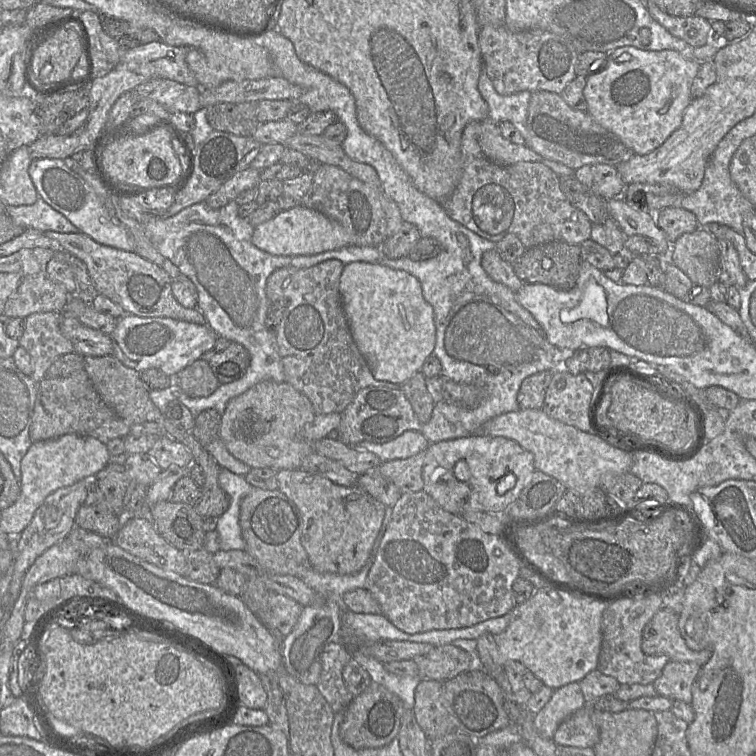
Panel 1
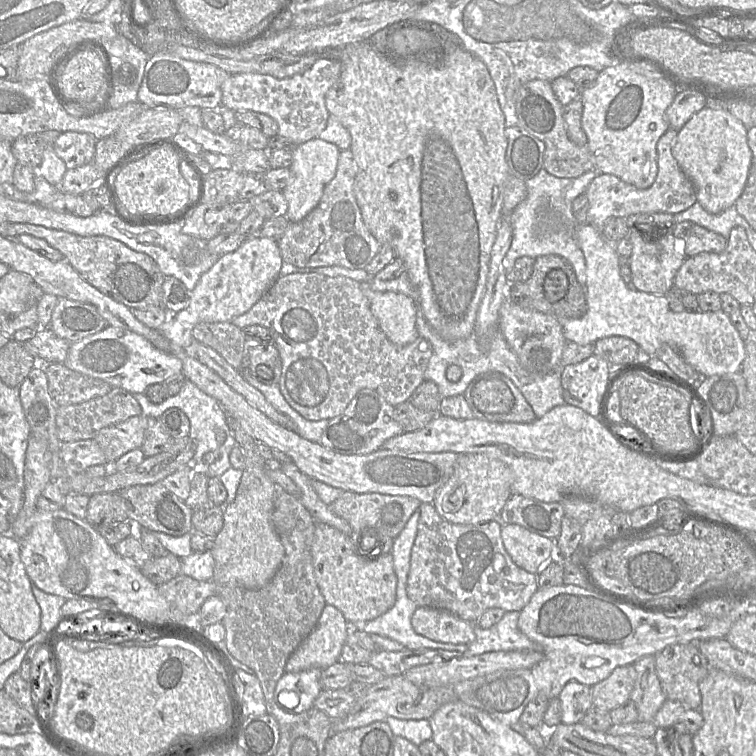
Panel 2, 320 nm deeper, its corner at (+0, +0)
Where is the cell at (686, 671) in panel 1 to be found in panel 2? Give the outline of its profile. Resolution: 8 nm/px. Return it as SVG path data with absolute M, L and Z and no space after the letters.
M666 699L653 719L657 728L672 729L694 735L703 725L700 710L694 710L679 701Z

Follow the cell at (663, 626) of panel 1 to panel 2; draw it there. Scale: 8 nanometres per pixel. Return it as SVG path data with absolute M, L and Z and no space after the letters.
M674 644L656 654L656 673L667 699L700 710L699 683L711 667L696 644Z

